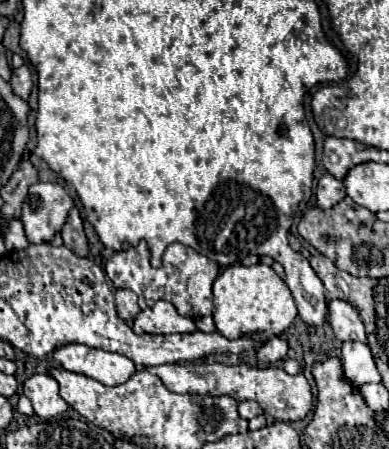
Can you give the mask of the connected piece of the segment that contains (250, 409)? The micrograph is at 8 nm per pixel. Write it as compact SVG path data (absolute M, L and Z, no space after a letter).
M241 401L239 403L239 415L243 419L251 419L251 417L255 417L259 413L263 413L263 409L255 401Z

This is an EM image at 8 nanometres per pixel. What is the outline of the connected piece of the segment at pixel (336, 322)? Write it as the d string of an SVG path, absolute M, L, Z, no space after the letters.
M329 301L329 323L339 341L367 341L359 313L347 301Z

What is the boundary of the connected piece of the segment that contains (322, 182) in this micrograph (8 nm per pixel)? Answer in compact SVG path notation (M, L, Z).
M323 175L319 179L319 185L317 185L317 205L323 207L323 209L331 209L333 205L337 205L343 197L345 197L345 185L335 179L333 175Z

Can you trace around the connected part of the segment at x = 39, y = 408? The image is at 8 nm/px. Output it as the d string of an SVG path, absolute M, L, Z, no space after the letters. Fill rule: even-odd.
M35 373L23 383L23 395L33 403L35 415L49 419L61 415L67 403L59 395L57 381L47 373Z

